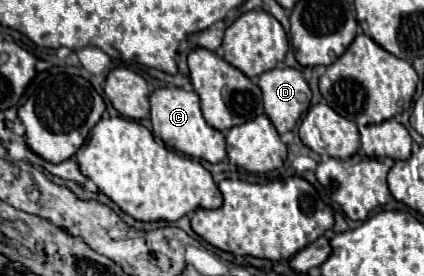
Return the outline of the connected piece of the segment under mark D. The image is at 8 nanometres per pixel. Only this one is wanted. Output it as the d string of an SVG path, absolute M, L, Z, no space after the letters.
M291 67L271 69L259 77L265 115L271 119L279 135L291 131L299 117L309 109L311 89L303 73Z

